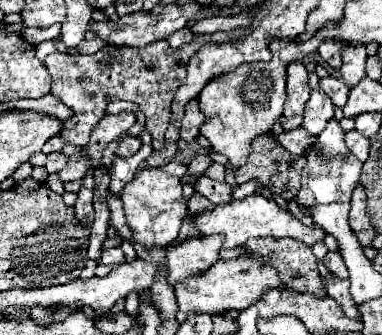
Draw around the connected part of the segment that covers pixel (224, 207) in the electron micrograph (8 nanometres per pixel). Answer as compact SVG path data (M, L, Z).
M261 194L247 196L243 200L231 200L227 204L217 204L211 210L203 210L197 214L191 214L193 224L201 234L221 234L223 236L223 248L235 248L243 244L249 238L261 238L261 236L273 236L273 238L297 238L305 244L313 246L315 242L323 240L325 230L319 226L305 226L301 224L291 212L281 210L275 200L267 200Z

